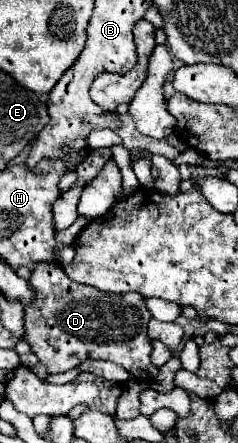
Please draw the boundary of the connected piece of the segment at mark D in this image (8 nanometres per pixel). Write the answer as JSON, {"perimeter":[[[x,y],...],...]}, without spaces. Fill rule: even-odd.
{"perimeter":[[[55,260],[53,264],[37,264],[29,284],[35,294],[35,304],[25,306],[23,340],[31,346],[31,352],[35,352],[49,374],[67,372],[85,360],[109,360],[123,366],[141,382],[157,376],[159,370],[149,360],[147,324],[151,312],[147,310],[143,296],[137,296],[137,292],[109,294],[77,284],[65,276]]]}

